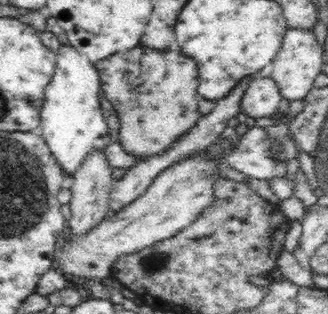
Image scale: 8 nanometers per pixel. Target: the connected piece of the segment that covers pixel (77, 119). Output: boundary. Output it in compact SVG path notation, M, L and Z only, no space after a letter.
M62 42L57 51L56 70L45 90L41 123L37 132L46 140L56 162L69 177L73 177L90 152L104 151L105 147L112 143L107 119L101 109L101 91L99 71L89 61L89 56L79 53L67 42Z

